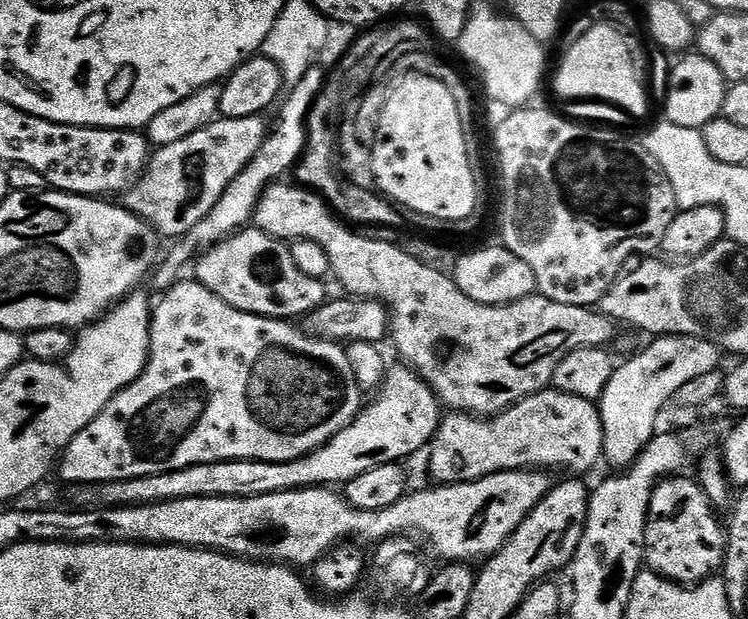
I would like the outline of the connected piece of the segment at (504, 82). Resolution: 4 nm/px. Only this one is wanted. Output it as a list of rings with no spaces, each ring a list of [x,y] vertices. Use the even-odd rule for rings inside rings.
[[[477,3],[473,7],[467,23],[464,24],[464,32],[458,39],[460,52],[477,68],[484,72],[484,88],[500,104],[505,104],[505,109],[515,110],[533,103],[532,100],[540,92],[540,83],[544,80],[544,48],[545,45],[534,39],[520,25],[520,21],[511,15],[499,12],[496,8],[491,8],[488,4]]]

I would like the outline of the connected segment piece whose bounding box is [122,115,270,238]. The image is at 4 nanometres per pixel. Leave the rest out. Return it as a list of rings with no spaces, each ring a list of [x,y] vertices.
[[[263,115],[229,120],[217,118],[213,124],[190,134],[190,138],[182,138],[182,142],[173,142],[170,146],[156,148],[151,153],[143,176],[140,177],[140,183],[123,193],[123,207],[142,217],[160,233],[161,237],[187,237],[188,233],[194,230],[194,226],[198,226],[198,222],[202,222],[202,218],[206,218],[206,214],[210,214],[210,210],[218,206],[218,198],[226,194],[226,186],[230,186],[230,182],[234,182],[234,178],[238,178],[238,174],[242,174],[242,170],[246,170],[246,166],[258,154],[270,131],[269,121],[267,124],[264,119]]]

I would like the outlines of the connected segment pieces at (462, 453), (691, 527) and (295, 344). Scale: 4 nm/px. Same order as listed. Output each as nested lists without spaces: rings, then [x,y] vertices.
[[[549,386],[543,392],[528,396],[525,400],[519,400],[516,404],[511,404],[504,412],[499,412],[496,416],[481,418],[474,416],[470,412],[453,411],[451,414],[445,415],[440,421],[440,429],[436,432],[436,437],[432,439],[430,445],[430,453],[432,457],[428,460],[428,472],[433,476],[437,485],[441,484],[465,484],[466,482],[474,482],[486,478],[490,474],[498,474],[499,472],[518,472],[521,470],[553,470],[552,468],[569,468],[569,473],[584,474],[580,472],[588,472],[596,463],[599,462],[600,456],[605,455],[606,443],[604,444],[604,432],[606,433],[606,421],[600,416],[599,407],[593,401],[586,398],[578,398],[574,394],[566,394],[559,392],[555,386]]]
[[[684,474],[670,476],[667,480],[661,480],[652,491],[644,546],[647,567],[656,575],[685,586],[695,586],[702,580],[715,577],[723,569],[728,555],[728,534],[725,525],[720,525],[716,517],[717,509],[703,488],[695,479],[687,480],[686,477]]]
[[[189,278],[179,284],[173,283],[167,289],[168,292],[160,301],[155,301],[152,308],[152,347],[148,354],[148,364],[144,367],[143,374],[130,386],[126,386],[116,395],[101,412],[94,418],[94,422],[90,422],[90,426],[86,426],[79,434],[73,438],[64,447],[64,451],[58,461],[58,473],[68,484],[76,484],[75,486],[83,486],[86,484],[105,484],[106,482],[114,482],[115,480],[129,480],[130,478],[142,478],[143,476],[153,476],[154,474],[166,474],[174,470],[182,470],[189,468],[195,464],[213,464],[214,462],[222,462],[223,460],[261,460],[262,462],[270,462],[271,464],[285,464],[291,460],[297,460],[303,456],[308,456],[312,452],[317,452],[324,444],[329,444],[332,439],[337,436],[346,426],[350,426],[353,419],[361,410],[362,393],[358,382],[354,378],[354,370],[350,370],[350,362],[348,361],[348,353],[335,340],[321,340],[319,336],[309,334],[303,327],[295,328],[297,325],[290,320],[273,320],[271,316],[255,316],[249,312],[240,312],[234,306],[230,306],[226,302],[222,302],[222,298],[218,298],[206,286],[202,286],[195,279]]]

